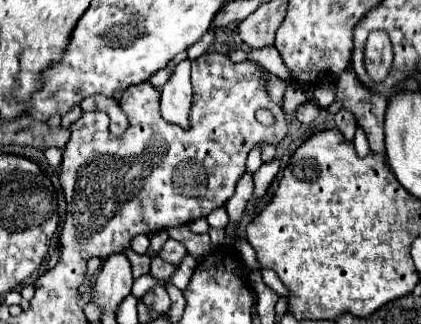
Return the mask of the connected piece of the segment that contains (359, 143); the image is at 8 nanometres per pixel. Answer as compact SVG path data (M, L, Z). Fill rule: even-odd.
M359 128L359 130L357 130L357 134L355 134L353 146L355 146L355 152L357 152L357 156L365 156L365 154L369 154L369 144L367 144L367 136L365 136L365 132L363 132L361 128Z

